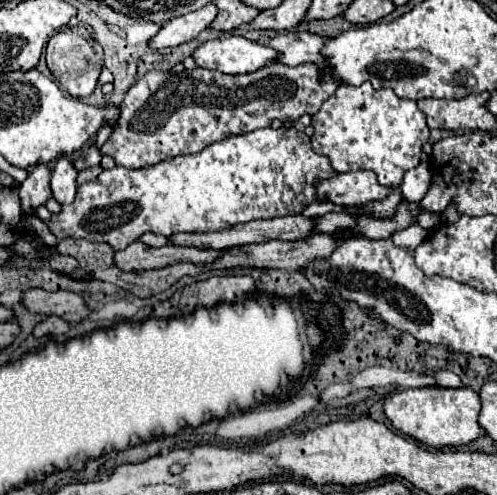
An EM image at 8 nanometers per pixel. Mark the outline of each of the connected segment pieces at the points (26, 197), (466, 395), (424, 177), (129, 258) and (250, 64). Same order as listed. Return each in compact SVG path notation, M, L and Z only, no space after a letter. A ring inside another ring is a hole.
M39 163L37 167L31 169L27 179L19 185L19 195L21 195L21 207L25 215L31 215L35 207L43 205L51 197L51 169L45 163Z
M419 387L419 389L403 389L395 391L387 397L383 405L385 417L391 421L395 429L413 439L421 441L427 447L447 447L447 445L467 445L481 435L481 427L477 423L479 417L479 395L473 389L445 389L445 387Z
M421 163L415 169L407 171L407 175L403 177L403 183L401 183L401 193L407 201L419 203L419 199L423 199L423 195L427 195L429 185L431 185L429 163Z
M133 241L121 251L115 251L115 267L121 271L147 271L147 269L159 269L167 267L179 261L191 261L191 263L207 263L213 261L221 251L211 249L197 249L197 247L147 247L141 241Z
M221 37L199 45L193 55L197 67L229 75L257 71L277 59L277 51L245 37Z

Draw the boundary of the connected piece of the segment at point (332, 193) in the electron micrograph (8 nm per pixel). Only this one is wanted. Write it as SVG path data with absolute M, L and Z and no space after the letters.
M347 171L319 183L319 201L329 201L341 207L359 207L369 201L385 199L391 189L377 183L373 171Z

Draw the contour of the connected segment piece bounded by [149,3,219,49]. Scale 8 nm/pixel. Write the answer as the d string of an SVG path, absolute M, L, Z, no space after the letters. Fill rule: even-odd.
M207 3L199 11L175 17L161 27L161 31L149 41L149 45L153 49L163 49L163 47L175 47L175 45L187 43L187 41L195 39L203 29L207 29L213 23L217 13L219 11L217 11L215 3Z

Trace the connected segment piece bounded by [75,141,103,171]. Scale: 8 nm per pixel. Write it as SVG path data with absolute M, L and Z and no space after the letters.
M91 141L89 147L81 151L81 157L75 159L75 167L81 171L81 169L85 169L85 167L99 165L99 163L101 163L101 157L103 157L103 155L101 155L101 149L95 145L95 141Z

